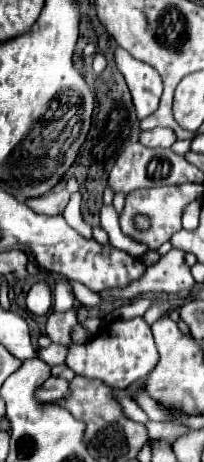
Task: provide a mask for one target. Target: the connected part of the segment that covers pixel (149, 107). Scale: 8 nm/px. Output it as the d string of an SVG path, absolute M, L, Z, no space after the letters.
M115 48L113 60L115 60L119 72L125 76L125 82L131 90L133 104L137 108L137 118L143 120L145 116L153 114L159 106L159 98L163 92L161 76L153 68L149 68L145 62L135 60L123 48Z

